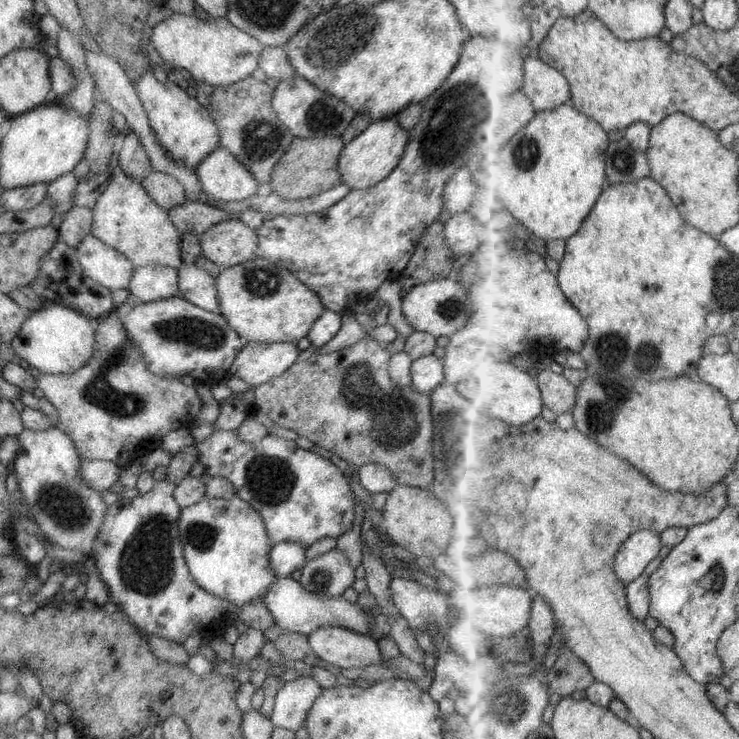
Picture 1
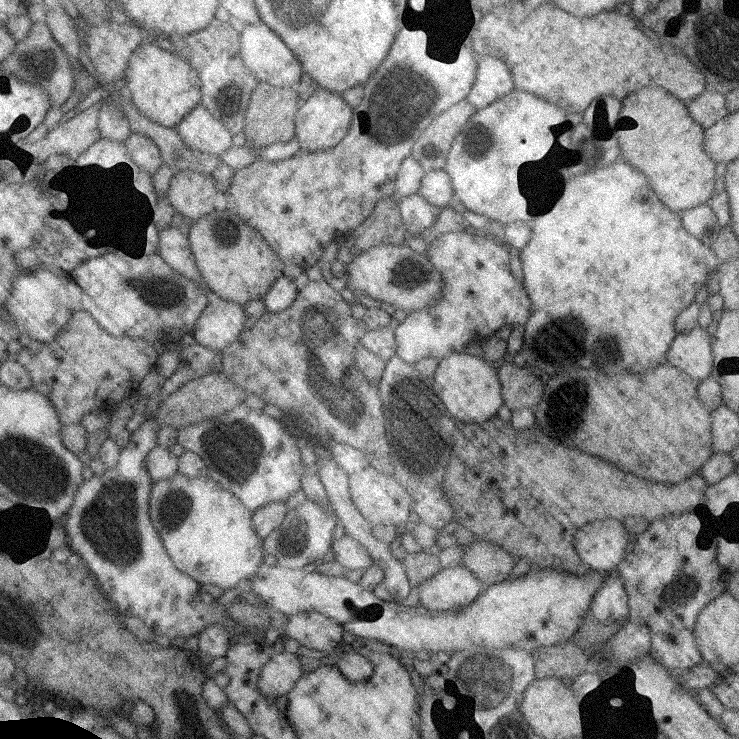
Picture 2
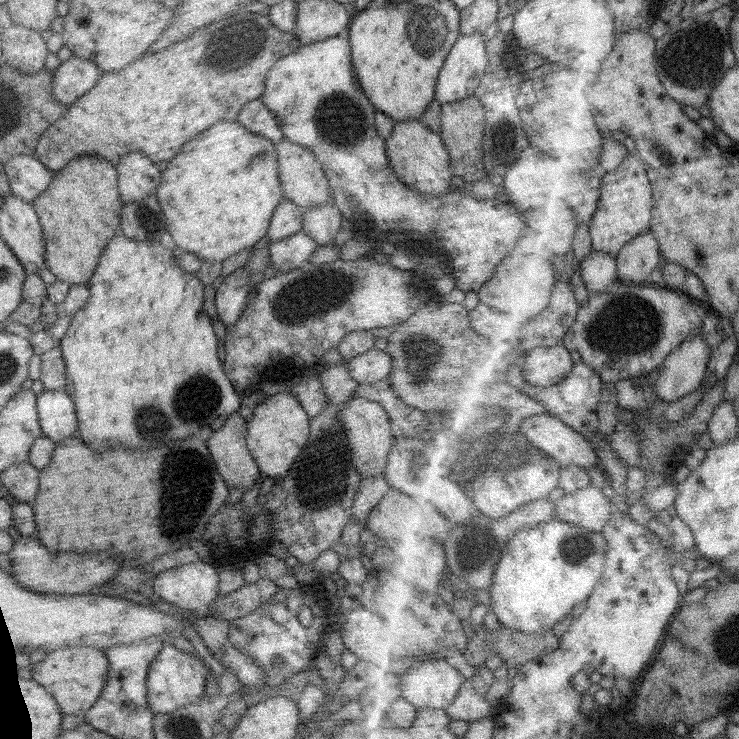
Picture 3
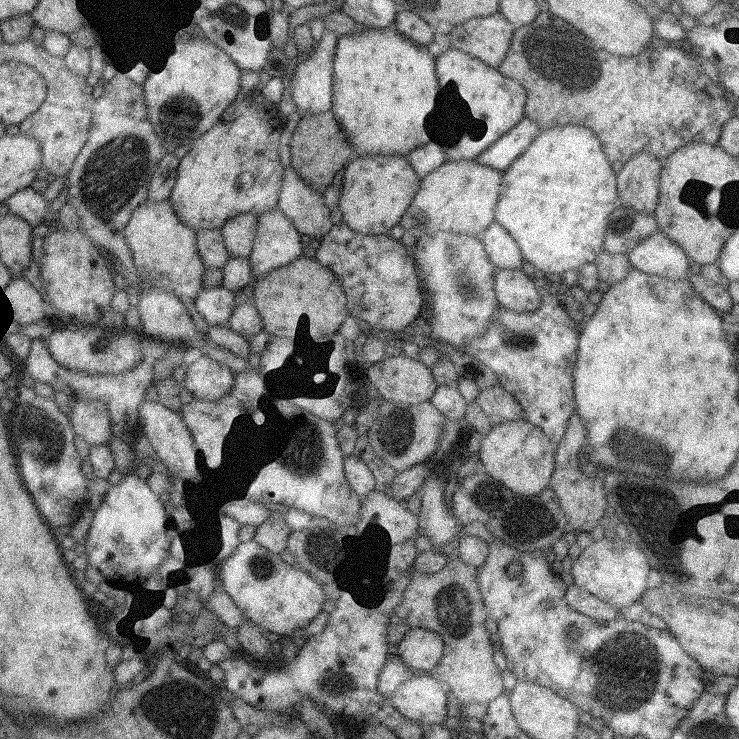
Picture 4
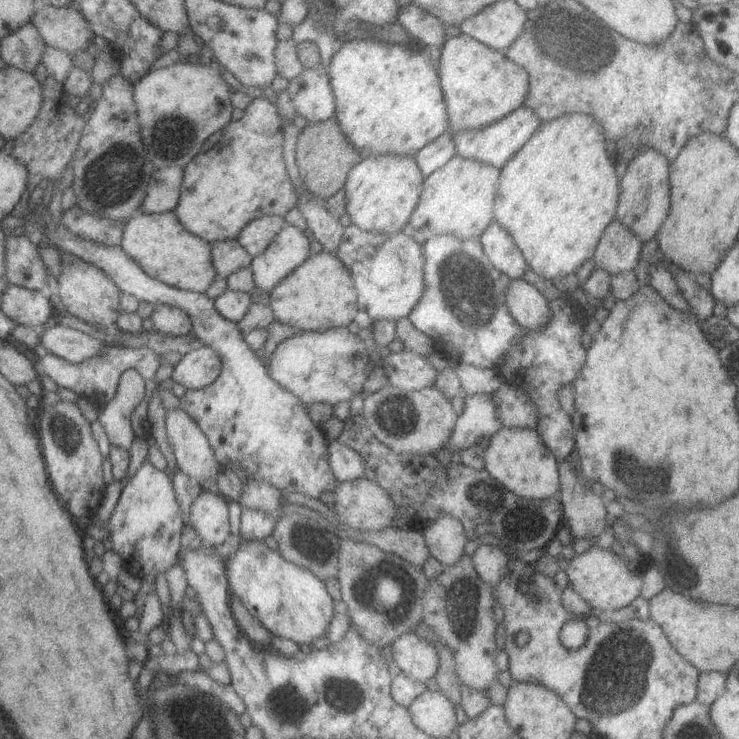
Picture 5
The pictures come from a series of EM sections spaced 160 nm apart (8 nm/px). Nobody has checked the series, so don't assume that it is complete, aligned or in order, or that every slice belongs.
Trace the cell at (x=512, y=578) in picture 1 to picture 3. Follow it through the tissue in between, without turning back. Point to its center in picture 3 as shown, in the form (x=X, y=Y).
(x=231, y=606)

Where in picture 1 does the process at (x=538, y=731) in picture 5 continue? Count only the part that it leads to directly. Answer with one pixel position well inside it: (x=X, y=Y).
(x=583, y=732)

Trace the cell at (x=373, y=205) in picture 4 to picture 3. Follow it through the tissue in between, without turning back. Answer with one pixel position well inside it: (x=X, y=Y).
(x=419, y=158)

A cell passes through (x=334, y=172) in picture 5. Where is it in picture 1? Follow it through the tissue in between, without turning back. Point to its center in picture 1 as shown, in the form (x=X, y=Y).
(x=306, y=171)

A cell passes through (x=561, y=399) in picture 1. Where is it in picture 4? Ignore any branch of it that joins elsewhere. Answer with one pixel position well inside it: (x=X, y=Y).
(x=583, y=500)

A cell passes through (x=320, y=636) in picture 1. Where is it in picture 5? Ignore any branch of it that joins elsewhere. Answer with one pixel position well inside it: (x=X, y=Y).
(x=431, y=713)

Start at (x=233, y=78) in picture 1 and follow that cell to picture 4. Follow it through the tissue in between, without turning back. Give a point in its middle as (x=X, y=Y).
(x=186, y=93)

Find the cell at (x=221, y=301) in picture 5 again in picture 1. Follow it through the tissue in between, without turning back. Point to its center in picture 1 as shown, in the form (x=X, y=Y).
(x=152, y=283)

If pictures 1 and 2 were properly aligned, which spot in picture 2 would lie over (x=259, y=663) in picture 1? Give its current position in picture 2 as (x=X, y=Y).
(x=225, y=642)

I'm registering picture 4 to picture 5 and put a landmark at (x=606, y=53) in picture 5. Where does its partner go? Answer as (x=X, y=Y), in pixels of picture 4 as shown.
(x=598, y=70)

